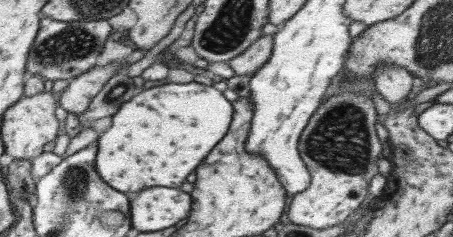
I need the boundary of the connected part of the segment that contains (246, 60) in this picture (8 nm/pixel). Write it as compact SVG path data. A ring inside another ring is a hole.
M261 35L242 54L227 60L227 65L232 68L236 76L254 74L262 63L268 60L271 53L272 35Z

